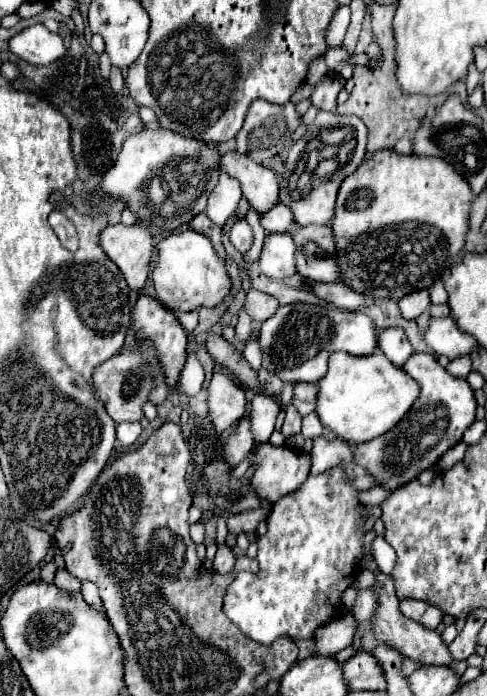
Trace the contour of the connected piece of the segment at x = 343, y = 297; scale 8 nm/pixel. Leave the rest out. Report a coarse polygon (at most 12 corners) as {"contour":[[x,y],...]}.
{"contour":[[312,282],[308,290],[342,310],[358,310],[364,296],[342,282]]}

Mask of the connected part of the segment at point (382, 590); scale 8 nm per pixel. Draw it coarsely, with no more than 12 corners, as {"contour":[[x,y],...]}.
{"contour":[[376,572],[378,608],[370,628],[380,642],[418,664],[450,666],[436,630],[400,612],[392,576]]}

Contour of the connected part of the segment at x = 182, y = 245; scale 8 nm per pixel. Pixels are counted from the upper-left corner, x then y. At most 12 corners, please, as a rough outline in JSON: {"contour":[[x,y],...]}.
{"contour":[[210,240],[158,242],[156,296],[178,312],[216,306],[232,288]]}

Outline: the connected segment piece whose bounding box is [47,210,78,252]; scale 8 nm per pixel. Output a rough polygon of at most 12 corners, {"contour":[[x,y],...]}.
{"contour":[[60,210],[47,220],[64,248],[76,252],[78,238],[72,222]]}

